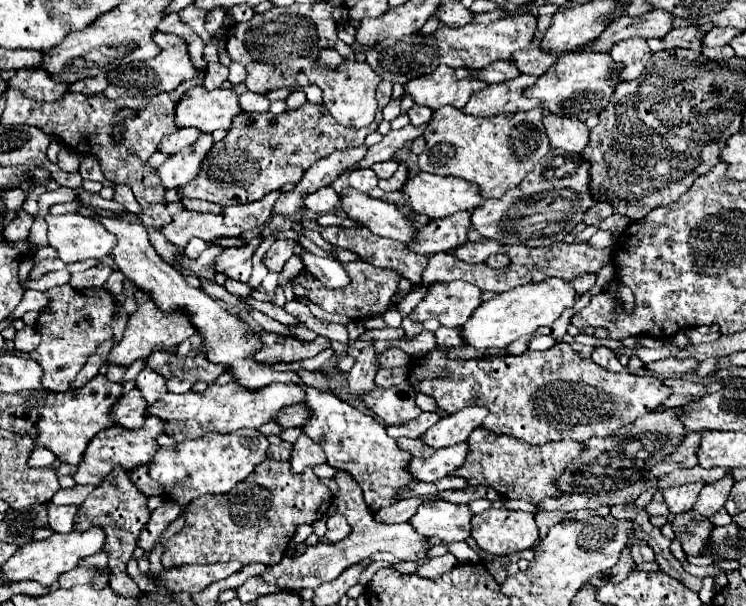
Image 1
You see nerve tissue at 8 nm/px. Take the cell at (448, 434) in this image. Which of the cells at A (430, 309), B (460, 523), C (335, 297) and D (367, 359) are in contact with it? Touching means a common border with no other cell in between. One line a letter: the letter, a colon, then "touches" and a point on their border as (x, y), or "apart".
A: apart
B: apart
C: apart
D: apart

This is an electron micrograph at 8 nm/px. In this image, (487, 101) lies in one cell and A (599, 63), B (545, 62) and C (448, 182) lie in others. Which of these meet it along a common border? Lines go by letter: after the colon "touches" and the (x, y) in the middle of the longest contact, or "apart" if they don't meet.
A: touches (530, 97)
B: touches (529, 75)
C: apart

